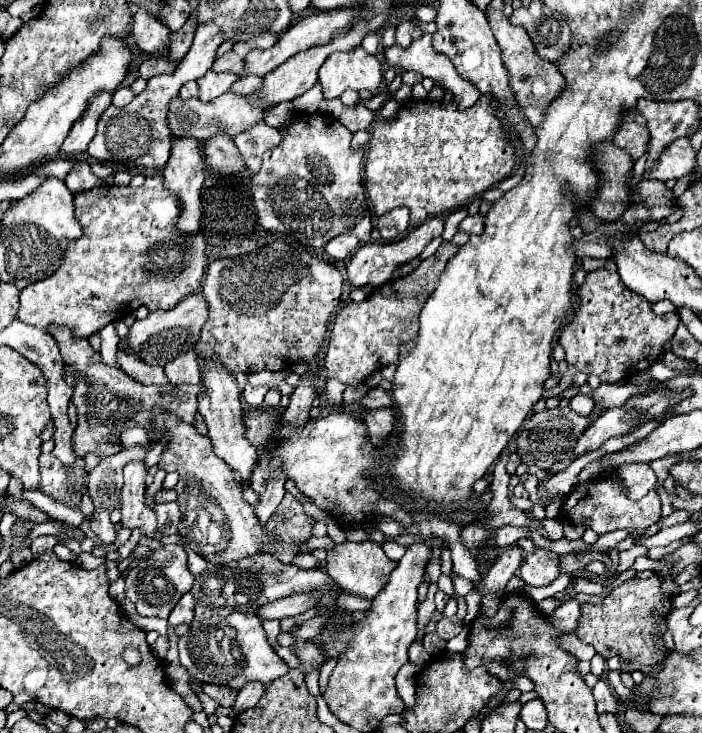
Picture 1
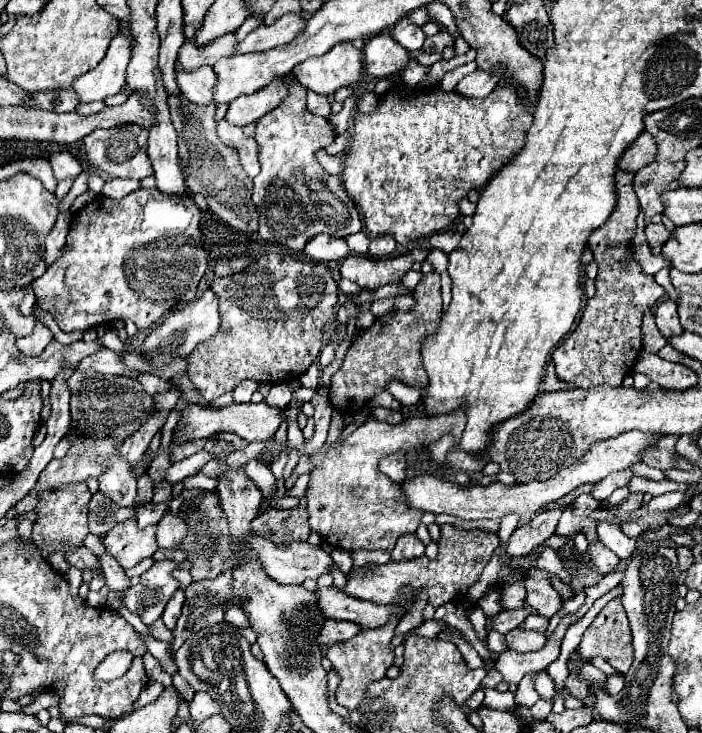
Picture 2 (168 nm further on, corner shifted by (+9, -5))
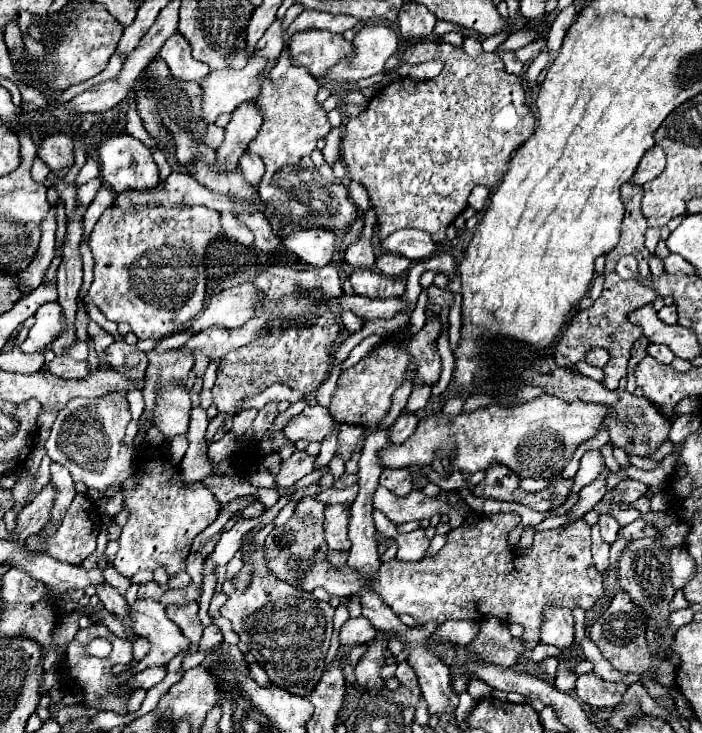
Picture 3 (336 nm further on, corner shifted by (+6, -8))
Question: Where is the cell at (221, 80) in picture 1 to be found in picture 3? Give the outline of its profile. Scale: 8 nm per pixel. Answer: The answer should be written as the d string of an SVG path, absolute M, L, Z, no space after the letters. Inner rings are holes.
M174 33L174 35L162 45L162 49L160 49L158 55L168 63L172 75L176 75L178 79L202 83L202 79L210 73L204 63L196 61L196 59L190 55L188 41L184 39L182 33Z

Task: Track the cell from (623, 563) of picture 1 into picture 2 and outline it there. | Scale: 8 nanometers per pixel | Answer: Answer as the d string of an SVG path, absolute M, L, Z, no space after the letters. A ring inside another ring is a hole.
M597 542L597 544L593 544L593 546L589 548L589 556L593 558L595 566L597 566L603 574L613 572L613 570L617 568L617 564L621 562L621 558L619 558L615 552L611 552L609 548L605 548L601 542Z

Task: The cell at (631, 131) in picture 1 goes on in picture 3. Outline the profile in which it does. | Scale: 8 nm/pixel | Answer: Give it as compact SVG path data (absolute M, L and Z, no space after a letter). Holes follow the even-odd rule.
M656 145L656 147L652 147L652 149L648 151L648 155L644 155L644 159L640 161L640 165L638 165L636 173L632 175L630 183L634 183L634 185L644 185L646 181L656 179L656 177L664 171L664 167L666 167L666 155L664 155L662 147Z

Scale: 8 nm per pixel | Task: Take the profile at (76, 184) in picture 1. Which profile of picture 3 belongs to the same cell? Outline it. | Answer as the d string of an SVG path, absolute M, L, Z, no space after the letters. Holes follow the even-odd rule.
M48 133L40 147L38 147L38 157L52 169L58 171L66 165L74 163L74 145L72 139L66 133Z

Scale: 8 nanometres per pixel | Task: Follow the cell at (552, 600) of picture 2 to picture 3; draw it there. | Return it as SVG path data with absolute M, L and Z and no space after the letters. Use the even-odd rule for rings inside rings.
M546 607L540 639L542 639L542 643L554 645L560 651L568 653L574 647L572 611L564 609L564 607Z

